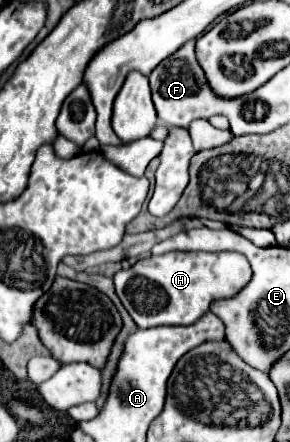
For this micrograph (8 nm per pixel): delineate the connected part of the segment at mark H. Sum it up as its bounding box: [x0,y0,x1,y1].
[113,252,251,328]

